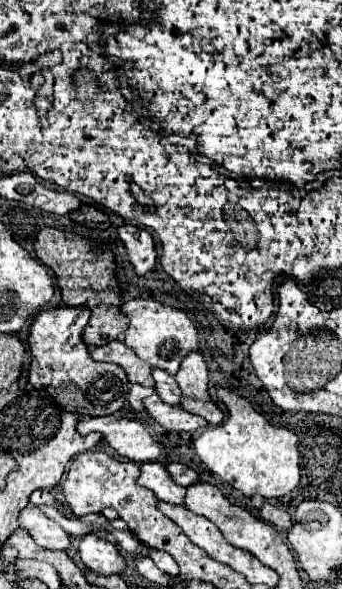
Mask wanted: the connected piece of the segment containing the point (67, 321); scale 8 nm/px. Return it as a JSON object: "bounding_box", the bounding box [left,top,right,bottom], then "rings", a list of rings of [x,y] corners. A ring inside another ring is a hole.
{"bounding_box":[27,308,129,416],"rings":[[[49,308],[41,310],[27,336],[31,350],[29,364],[29,384],[41,390],[45,388],[55,402],[75,414],[83,416],[109,416],[123,408],[125,396],[129,392],[129,380],[117,364],[93,362],[85,342],[81,340],[81,330],[87,326],[89,310],[87,308]]]}

